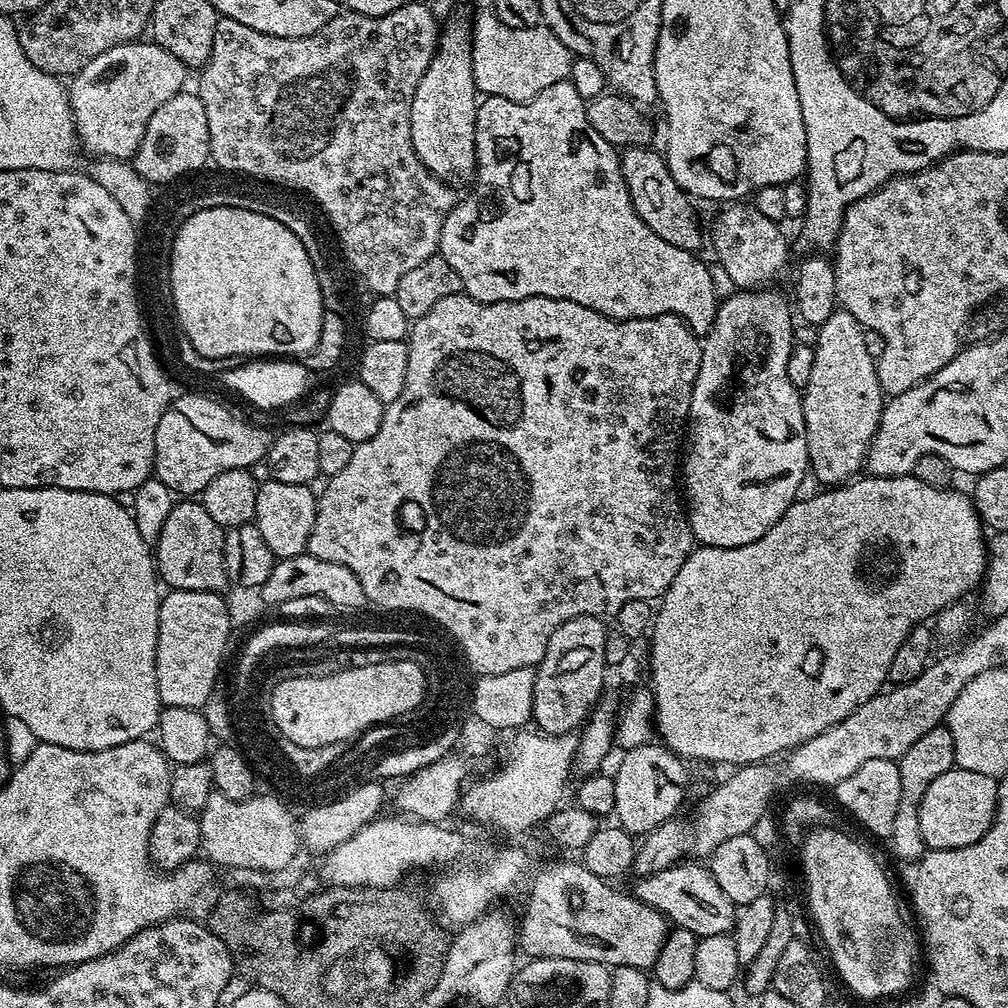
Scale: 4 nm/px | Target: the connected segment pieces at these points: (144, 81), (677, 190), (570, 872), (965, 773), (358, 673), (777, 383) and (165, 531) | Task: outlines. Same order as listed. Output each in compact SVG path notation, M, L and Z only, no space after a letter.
M133 42L130 44L119 44L86 62L86 66L75 76L71 77L68 88L68 101L72 107L71 123L76 124L76 132L80 135L80 140L84 143L84 148L96 158L107 158L109 160L131 161L136 155L138 146L146 134L146 126L150 118L154 118L154 110L162 106L162 102L167 102L169 98L174 98L184 87L184 79L190 76L189 69L170 50L162 50L154 42Z
M652 146L625 148L620 152L620 169L622 178L626 182L626 190L630 194L630 202L634 202L634 210L638 214L638 218L642 218L642 222L646 222L646 226L650 226L650 230L654 230L654 234L658 234L658 238L670 242L670 246L678 246L678 250L699 253L703 244L705 247L706 232L705 229L704 232L700 229L700 220L696 217L695 206L697 207L697 205L694 203L693 197L684 192L682 186L678 186L678 182L674 182L674 174L670 174L667 159L661 153L659 156L654 149L655 147Z
M579 862L573 864L552 864L549 868L540 868L532 876L532 885L528 888L528 901L524 904L524 917L518 920L518 948L521 953L525 952L525 957L539 958L541 956L557 956L558 958L574 958L575 960L589 960L590 962L598 962L599 964L607 964L609 969L618 966L634 966L645 970L651 969L652 964L658 958L658 954L662 950L662 946L666 942L670 931L668 920L658 910L654 910L650 906L646 906L646 902L639 900L636 895L619 892L616 886L609 881L598 878L594 874L590 874L590 870L586 870L586 866Z
M955 766L938 774L938 778L926 786L918 810L918 826L922 826L925 849L961 848L978 842L994 822L997 802L997 777L974 774L974 770Z
M385 662L381 665L364 666L362 669L341 667L340 672L326 674L325 676L303 676L302 678L286 678L285 681L278 681L271 690L272 712L274 722L278 724L282 736L290 742L297 743L298 746L314 747L326 746L328 743L352 742L368 729L375 728L377 725L387 725L392 722L395 716L404 716L407 712L415 713L421 707L425 695L424 669L419 668L414 662Z
M737 290L731 299L721 299L717 303L716 317L708 335L702 340L698 378L694 382L686 421L686 455L682 460L682 488L686 493L688 525L692 528L693 537L705 548L737 548L762 538L762 534L766 534L766 530L770 530L770 526L774 526L774 522L778 522L778 518L782 518L782 514L786 514L788 507L801 495L800 483L803 482L804 475L807 477L810 472L802 392L793 386L790 377L786 375L786 358L790 358L790 350L794 343L792 337L794 312L789 301L788 304L784 301L782 293L768 291L772 290Z
M180 498L173 503L169 516L166 518L166 522L162 525L162 534L158 534L158 538L154 542L154 563L159 576L159 579L163 581L169 589L172 590L202 590L203 592L219 592L223 593L225 589L229 587L228 575L226 574L226 562L222 558L222 546L224 545L224 533L225 529L218 526L218 522L214 522L214 518L210 518L210 514L206 514L206 510L200 504L199 499L196 498Z

